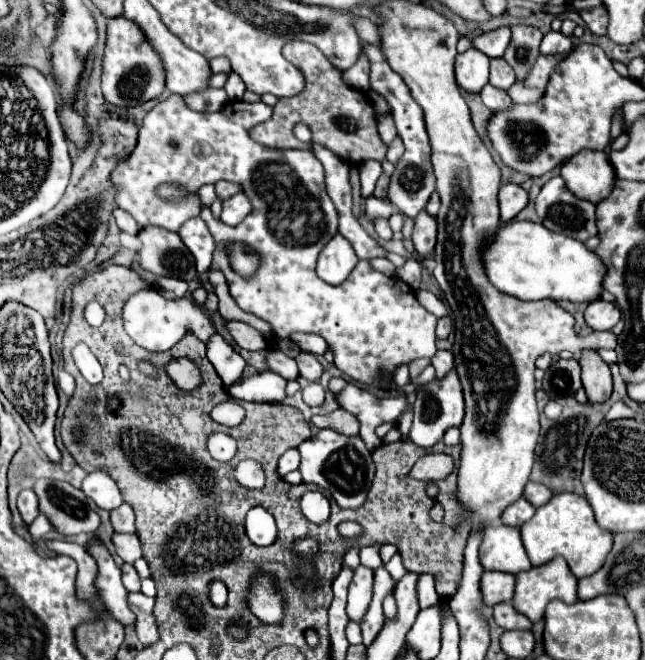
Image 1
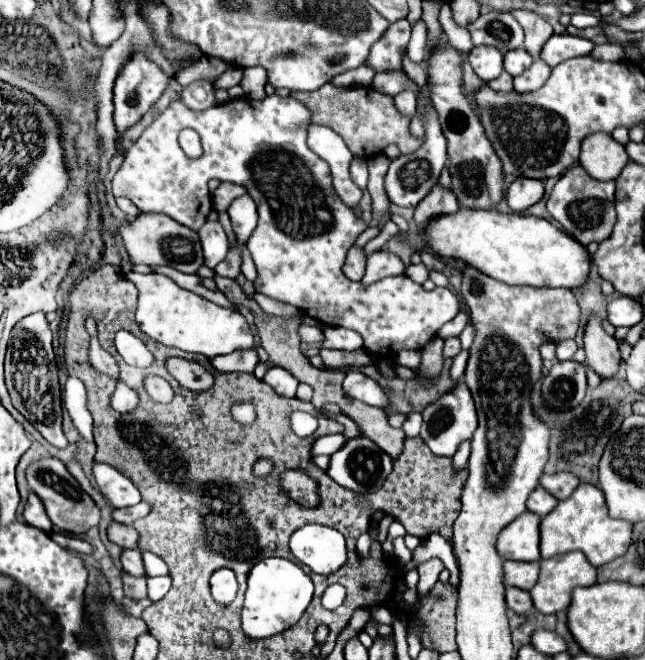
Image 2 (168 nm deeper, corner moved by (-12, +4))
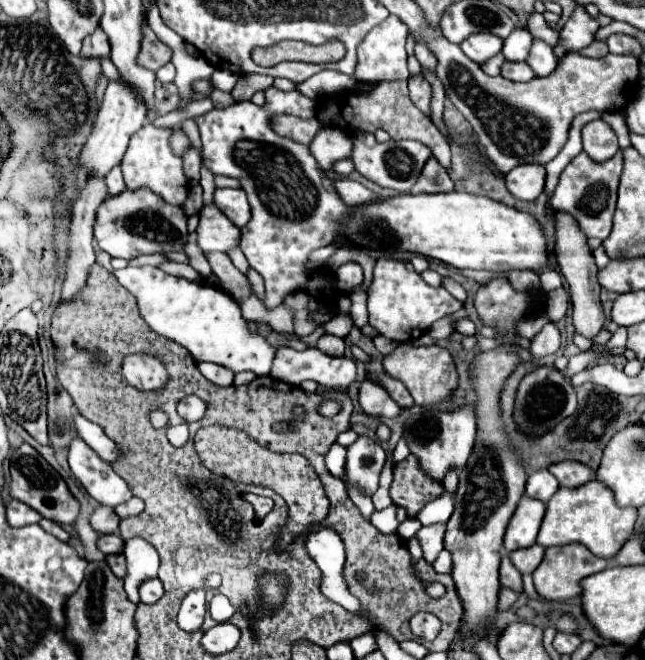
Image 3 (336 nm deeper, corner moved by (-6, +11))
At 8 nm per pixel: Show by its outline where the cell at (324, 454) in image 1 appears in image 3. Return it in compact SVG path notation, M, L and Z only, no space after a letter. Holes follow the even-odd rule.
M360 436L352 446L348 446L346 474L348 480L360 486L366 494L374 494L378 488L378 478L386 462L386 452L382 446L366 436Z

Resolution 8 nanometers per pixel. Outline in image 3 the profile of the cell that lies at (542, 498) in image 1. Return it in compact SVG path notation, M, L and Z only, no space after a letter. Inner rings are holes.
M558 462L558 464L552 464L548 468L562 486L568 486L568 488L576 488L576 486L582 486L586 482L590 482L594 478L594 470L582 462Z

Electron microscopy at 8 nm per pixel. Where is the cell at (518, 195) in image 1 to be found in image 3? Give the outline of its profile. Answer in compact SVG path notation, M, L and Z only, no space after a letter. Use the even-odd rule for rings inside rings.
M522 164L506 174L506 188L520 200L536 200L544 190L546 170L542 164Z

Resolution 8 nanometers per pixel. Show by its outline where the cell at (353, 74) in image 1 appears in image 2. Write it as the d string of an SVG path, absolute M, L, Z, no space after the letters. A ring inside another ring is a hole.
M364 63L364 65L360 65L360 67L356 67L356 69L350 69L350 71L346 71L346 73L336 75L332 81L336 81L336 85L354 85L354 87L360 85L360 87L370 87L374 75L376 75L376 71L372 71L372 69L366 67L366 63Z

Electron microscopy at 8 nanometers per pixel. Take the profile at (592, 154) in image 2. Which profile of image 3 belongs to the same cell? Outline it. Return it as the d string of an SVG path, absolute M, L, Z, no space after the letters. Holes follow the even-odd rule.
M604 120L588 122L582 128L582 142L584 142L584 150L588 152L588 156L596 162L610 160L620 148L614 130Z

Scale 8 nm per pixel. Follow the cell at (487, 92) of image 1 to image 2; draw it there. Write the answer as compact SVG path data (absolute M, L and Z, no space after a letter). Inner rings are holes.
M502 71L502 75L500 75L500 77L496 77L496 79L492 79L492 81L488 83L488 87L490 87L490 89L494 89L494 91L508 93L508 91L512 91L512 89L514 89L514 87L512 87L512 75L508 75L506 71Z

